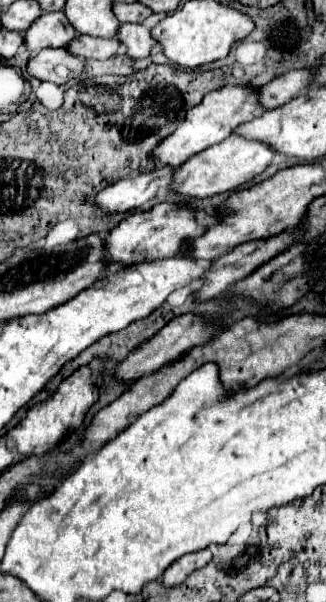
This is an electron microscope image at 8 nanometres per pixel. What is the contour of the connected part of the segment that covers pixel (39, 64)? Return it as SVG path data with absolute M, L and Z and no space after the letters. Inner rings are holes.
M54 48L54 50L42 50L28 62L28 74L54 82L54 84L66 84L74 78L78 78L84 72L84 60L70 54L66 48Z

